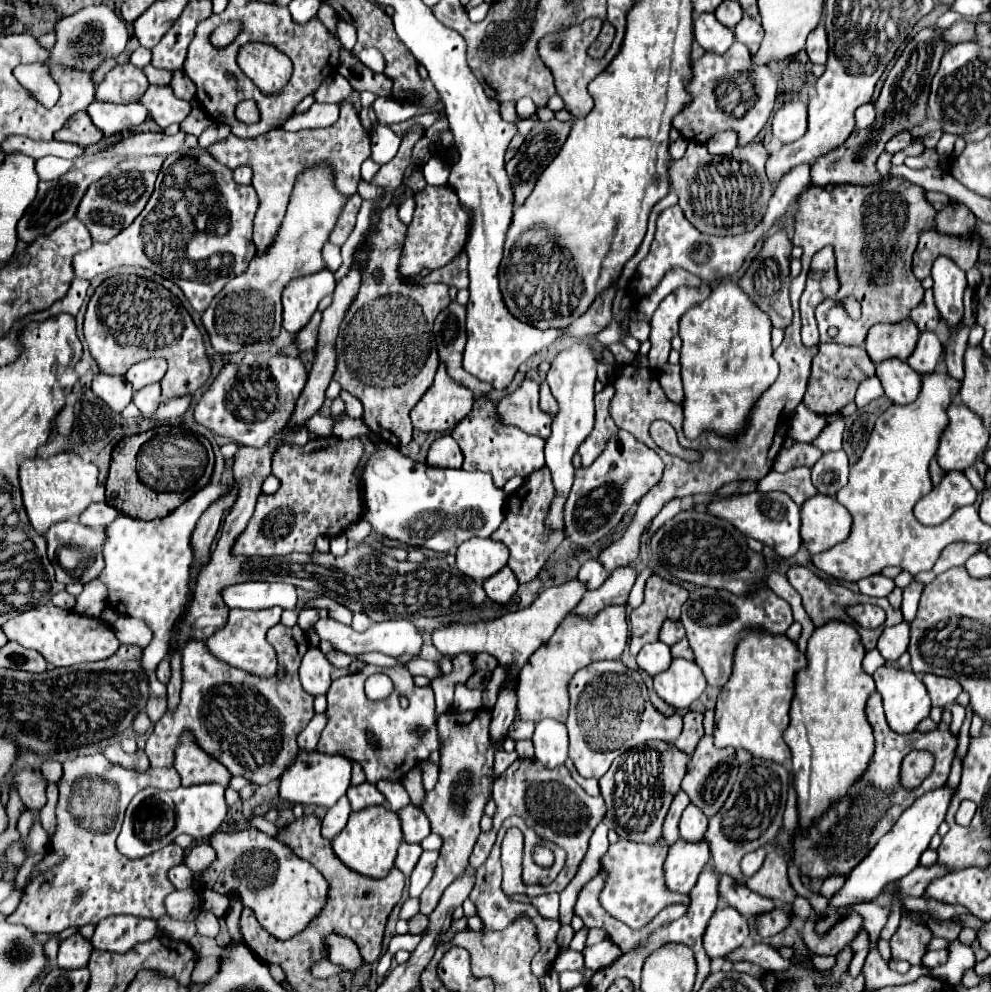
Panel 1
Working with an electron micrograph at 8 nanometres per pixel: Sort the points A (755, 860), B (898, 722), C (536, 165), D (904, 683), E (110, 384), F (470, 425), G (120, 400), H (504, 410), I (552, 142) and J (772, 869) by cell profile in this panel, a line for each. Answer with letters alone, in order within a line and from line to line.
A
B D
C I
E G
F
H
J

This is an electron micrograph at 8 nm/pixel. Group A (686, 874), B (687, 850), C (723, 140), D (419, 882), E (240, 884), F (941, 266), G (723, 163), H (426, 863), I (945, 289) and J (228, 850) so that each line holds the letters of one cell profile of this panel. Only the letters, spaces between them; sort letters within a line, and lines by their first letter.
A B
C
D H
E J
F I
G

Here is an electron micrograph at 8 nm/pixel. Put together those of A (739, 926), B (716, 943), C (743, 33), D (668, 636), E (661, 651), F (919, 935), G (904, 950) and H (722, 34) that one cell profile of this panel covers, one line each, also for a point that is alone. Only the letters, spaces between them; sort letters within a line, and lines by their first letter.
A B
C
D
E
F G
H

